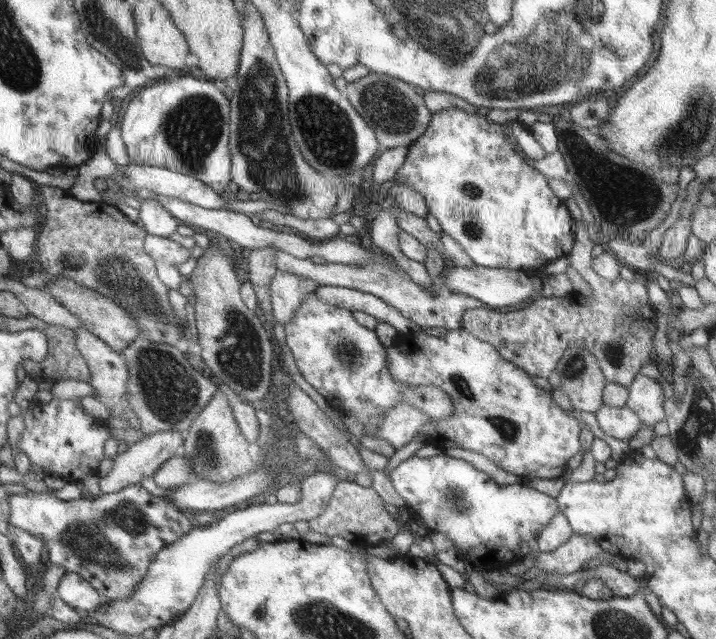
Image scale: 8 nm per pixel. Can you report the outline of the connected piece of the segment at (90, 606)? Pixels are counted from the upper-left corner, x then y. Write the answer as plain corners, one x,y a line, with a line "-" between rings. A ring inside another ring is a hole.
65,572
59,580
59,588
55,592
59,600
63,600
69,608
75,608
77,612
85,614
89,610
97,610
99,606
107,604
107,598
101,596
89,582
85,582
75,572

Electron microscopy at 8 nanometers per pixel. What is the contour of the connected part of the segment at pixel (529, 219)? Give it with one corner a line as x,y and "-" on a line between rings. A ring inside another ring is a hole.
459,108
435,112
431,114
427,130
407,146
405,160
393,176
393,182
407,184
421,196
427,214
441,226
445,236
467,252
475,266
537,276
539,268
569,256
575,238
575,220
571,220
565,202
553,196
547,178
519,158
503,136
505,128
501,124
493,124
485,116
477,116
477,112
469,114

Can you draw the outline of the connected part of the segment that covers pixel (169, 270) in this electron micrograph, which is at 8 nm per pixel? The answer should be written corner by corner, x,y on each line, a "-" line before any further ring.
149,234
145,236
145,250
149,252
149,258
157,262
161,282
165,282
165,286
169,286
171,290
179,290
179,284
185,282
185,278
179,276
175,266
185,264
191,250
171,242
169,238
159,238
159,236
149,236

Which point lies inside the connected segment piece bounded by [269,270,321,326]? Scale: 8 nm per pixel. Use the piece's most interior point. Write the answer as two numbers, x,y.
287,292

